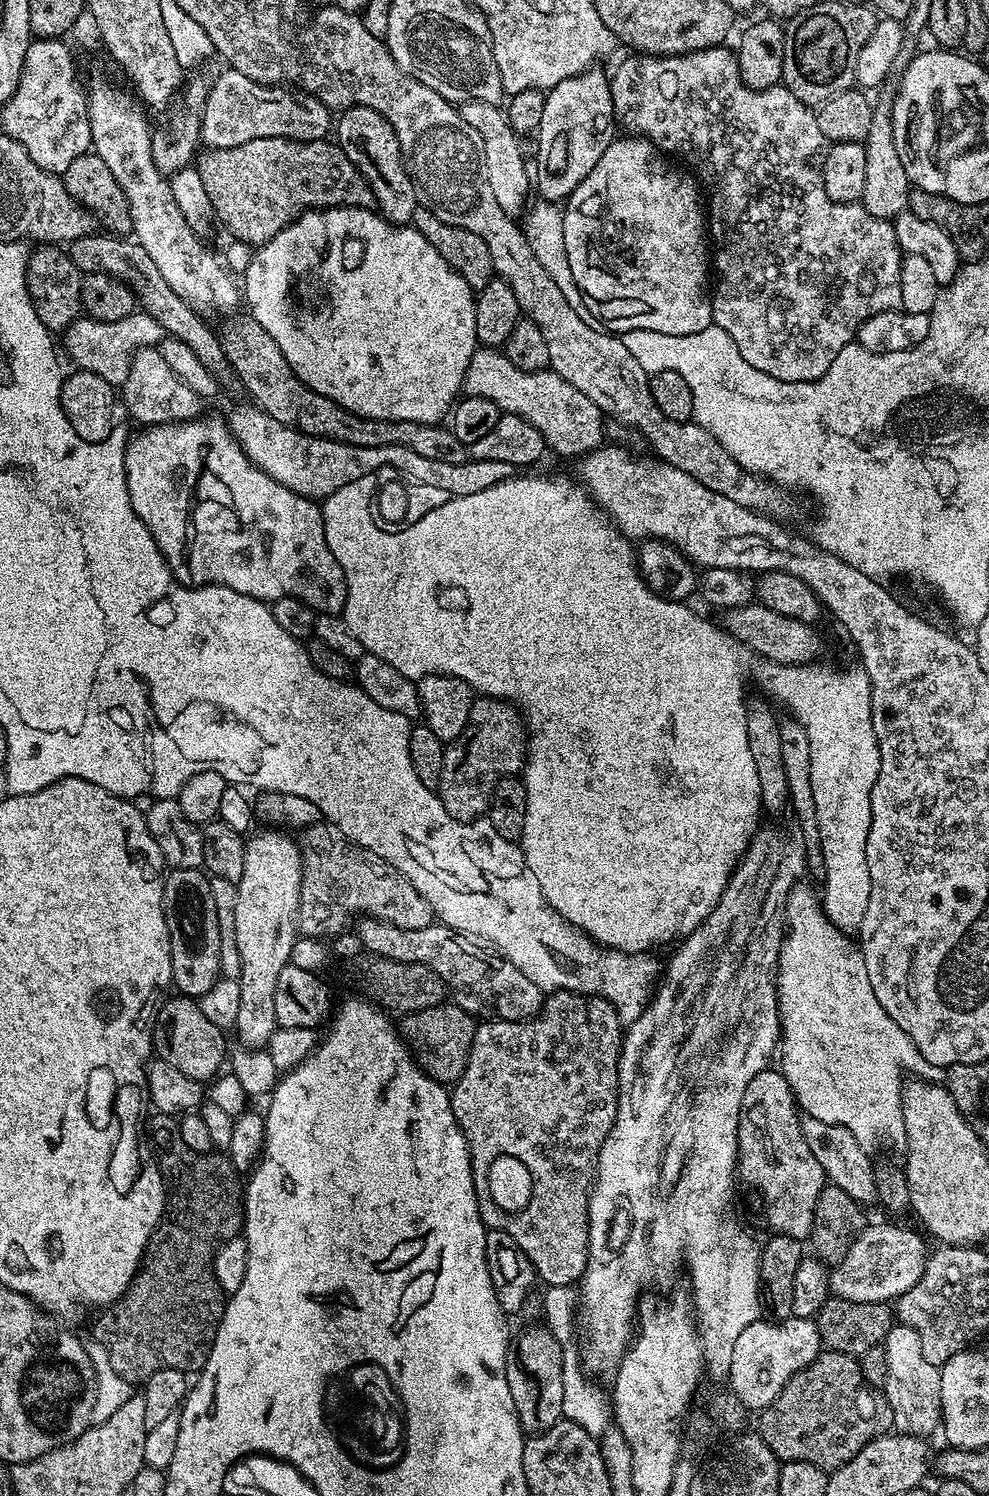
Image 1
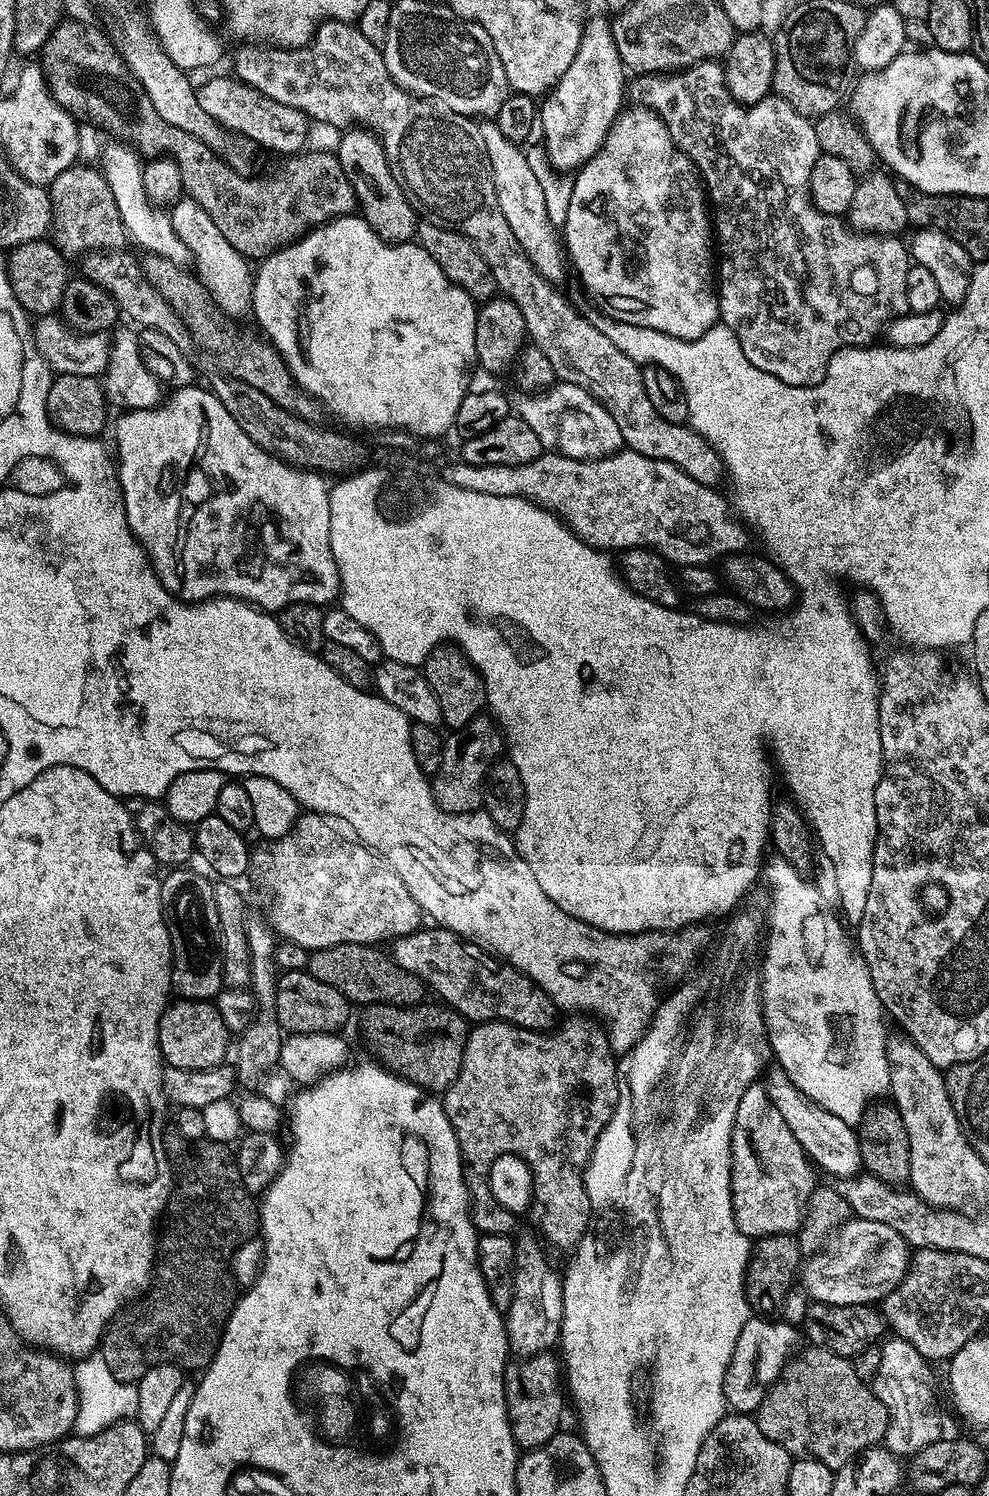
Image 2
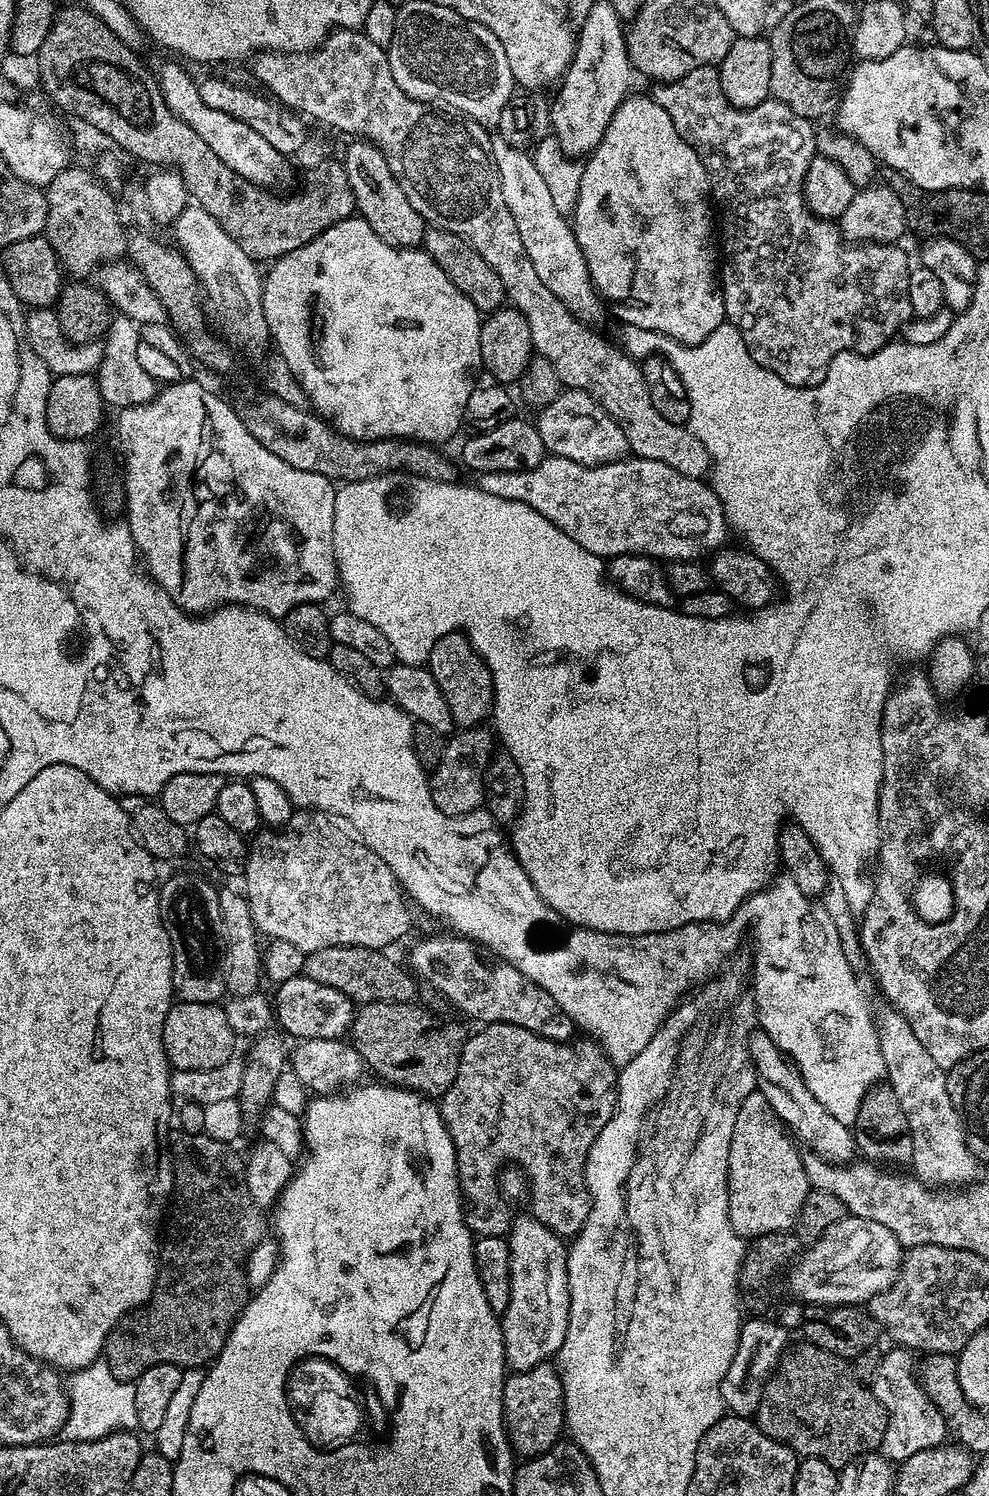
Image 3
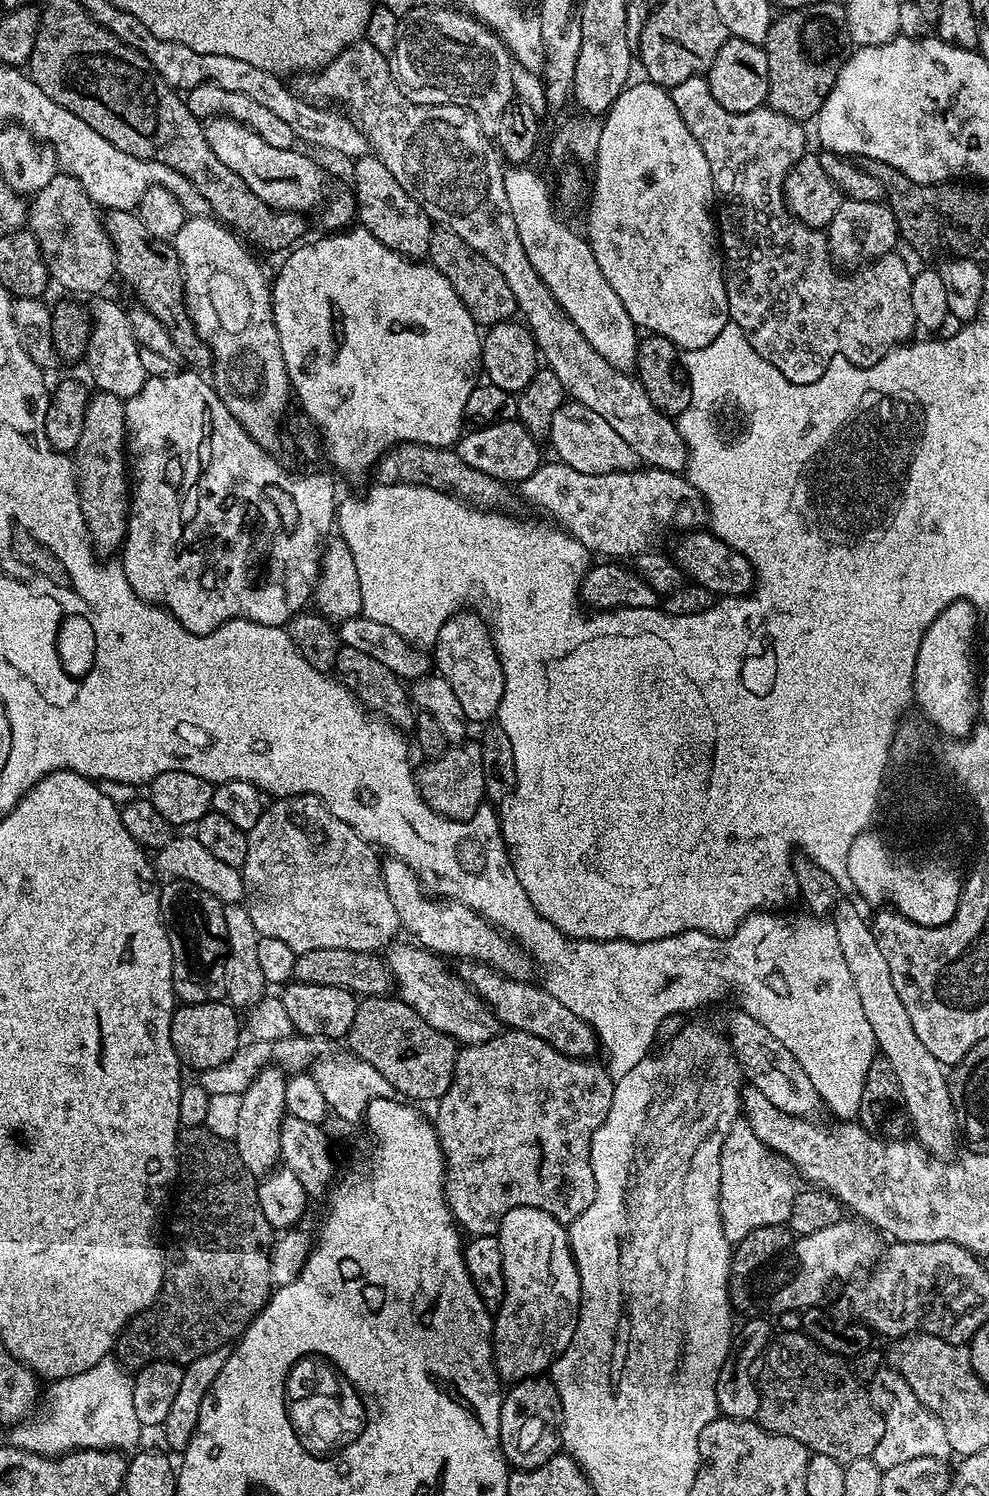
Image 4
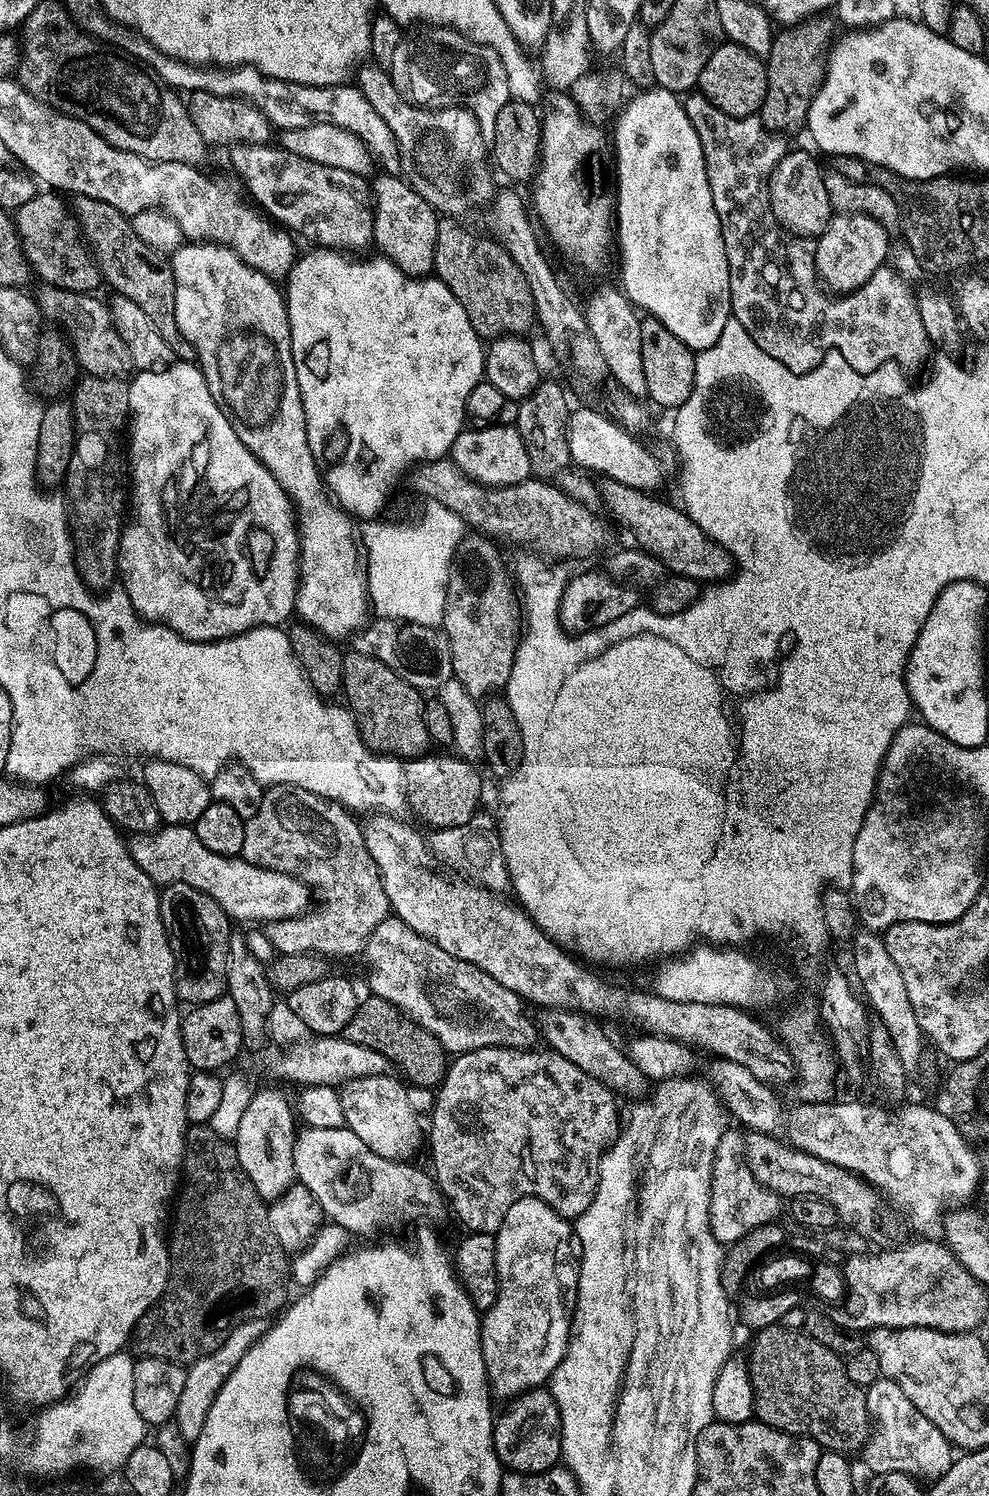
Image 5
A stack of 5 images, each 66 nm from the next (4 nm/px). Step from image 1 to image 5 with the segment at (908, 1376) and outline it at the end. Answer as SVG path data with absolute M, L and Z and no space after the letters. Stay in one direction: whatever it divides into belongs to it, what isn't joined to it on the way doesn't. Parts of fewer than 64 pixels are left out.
M879 1378L866 1388L868 1398L868 1410L874 1421L872 1435L868 1437L868 1443L862 1449L864 1464L869 1468L869 1473L882 1474L900 1471L902 1474L915 1478L935 1478L946 1474L950 1470L954 1459L954 1445L906 1398L902 1386L898 1382L887 1378Z

